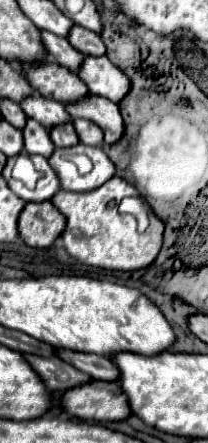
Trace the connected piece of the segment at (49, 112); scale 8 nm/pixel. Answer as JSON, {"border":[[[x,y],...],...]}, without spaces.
{"border":[[[33,91],[29,97],[25,97],[25,101],[21,101],[19,105],[27,117],[33,117],[47,129],[51,129],[53,125],[71,121],[71,117],[67,115],[65,107],[59,101],[49,101],[47,97],[41,97],[41,93],[37,93],[37,91]]]}

